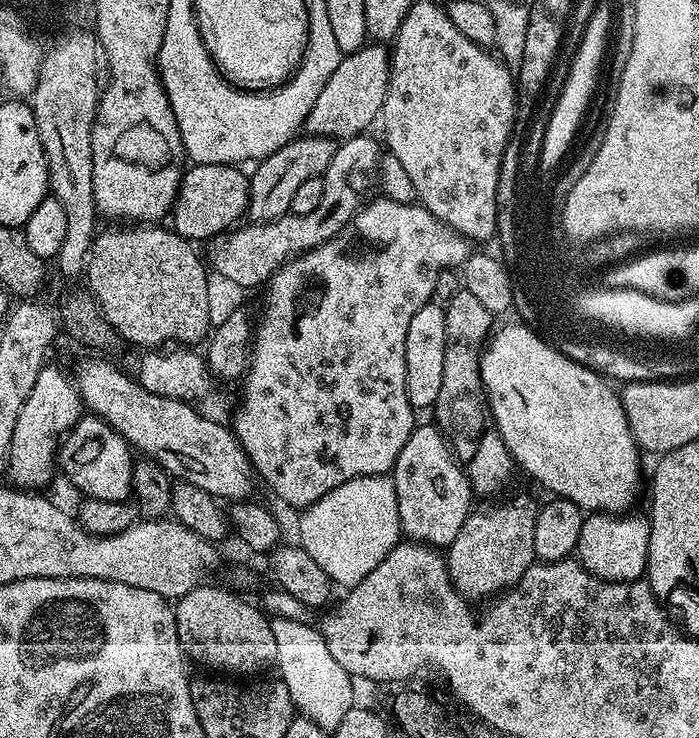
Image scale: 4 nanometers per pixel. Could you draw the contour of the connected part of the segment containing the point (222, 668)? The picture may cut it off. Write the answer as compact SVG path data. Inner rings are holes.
M201 583L199 588L190 590L174 604L178 642L185 657L193 665L205 664L208 668L217 668L220 674L260 672L268 667L271 669L278 654L272 620L264 617L243 595L227 587L215 588L208 583Z

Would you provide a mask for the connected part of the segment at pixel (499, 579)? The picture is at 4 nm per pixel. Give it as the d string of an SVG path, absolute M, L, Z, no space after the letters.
M512 496L501 504L488 502L485 508L477 507L469 512L458 538L446 549L448 573L452 585L460 595L476 602L479 596L492 598L519 585L522 574L536 560L534 550L534 526L536 525L537 501L528 496Z

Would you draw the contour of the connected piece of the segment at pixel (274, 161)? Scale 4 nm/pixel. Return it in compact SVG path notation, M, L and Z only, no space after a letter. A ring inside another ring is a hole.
M297 135L288 141L286 146L274 150L265 160L259 161L250 172L248 182L247 219L252 222L277 220L280 216L289 215L290 202L294 198L298 186L306 182L306 178L323 176L330 166L330 158L334 158L337 141L331 136Z

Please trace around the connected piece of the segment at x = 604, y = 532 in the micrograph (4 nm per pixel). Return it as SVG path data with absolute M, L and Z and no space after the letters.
M594 512L585 515L582 534L576 543L575 559L590 574L603 580L639 580L648 571L648 539L652 529L649 517L633 514Z

